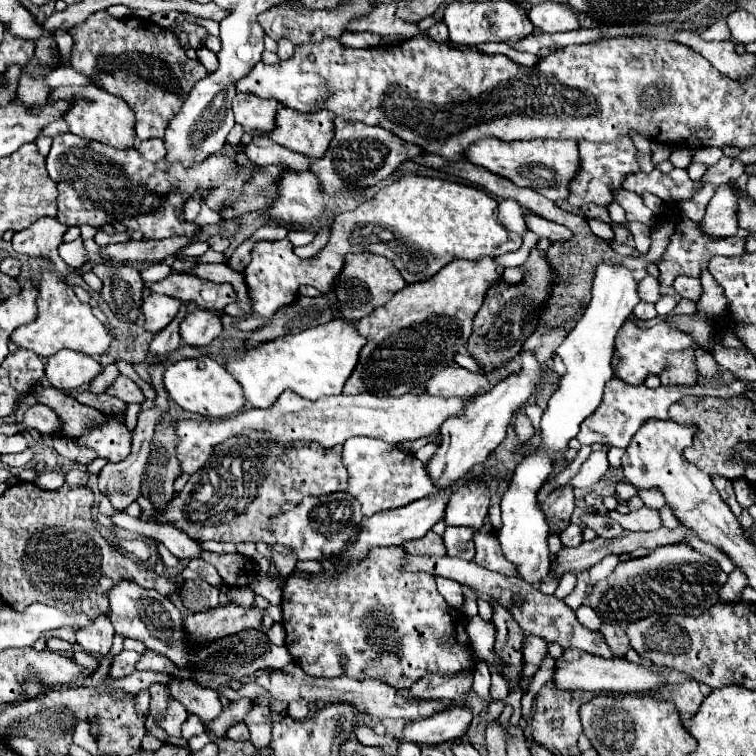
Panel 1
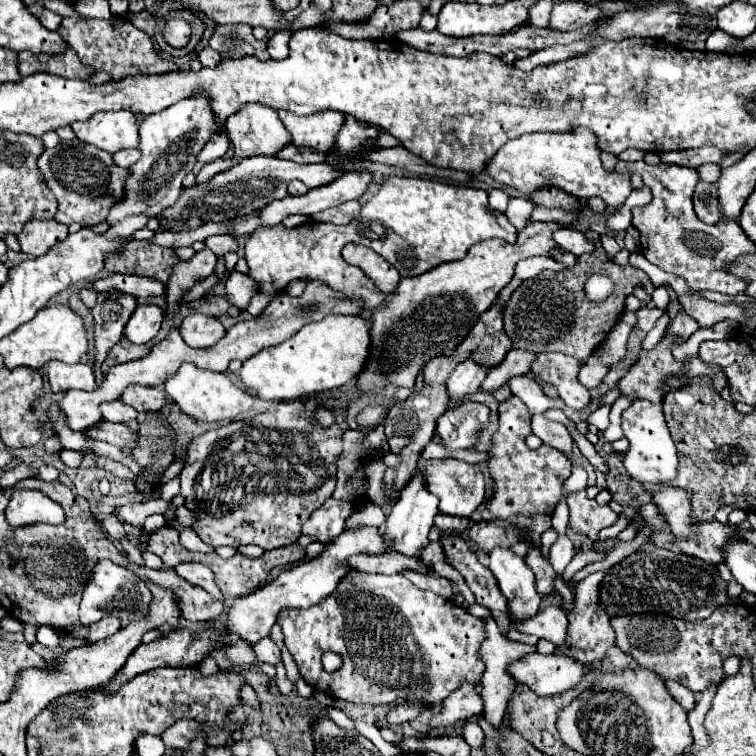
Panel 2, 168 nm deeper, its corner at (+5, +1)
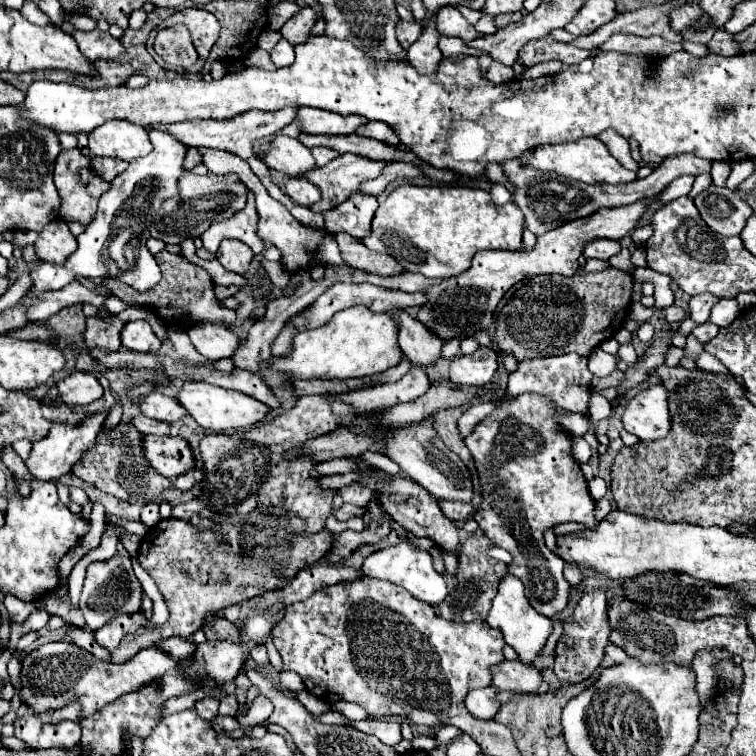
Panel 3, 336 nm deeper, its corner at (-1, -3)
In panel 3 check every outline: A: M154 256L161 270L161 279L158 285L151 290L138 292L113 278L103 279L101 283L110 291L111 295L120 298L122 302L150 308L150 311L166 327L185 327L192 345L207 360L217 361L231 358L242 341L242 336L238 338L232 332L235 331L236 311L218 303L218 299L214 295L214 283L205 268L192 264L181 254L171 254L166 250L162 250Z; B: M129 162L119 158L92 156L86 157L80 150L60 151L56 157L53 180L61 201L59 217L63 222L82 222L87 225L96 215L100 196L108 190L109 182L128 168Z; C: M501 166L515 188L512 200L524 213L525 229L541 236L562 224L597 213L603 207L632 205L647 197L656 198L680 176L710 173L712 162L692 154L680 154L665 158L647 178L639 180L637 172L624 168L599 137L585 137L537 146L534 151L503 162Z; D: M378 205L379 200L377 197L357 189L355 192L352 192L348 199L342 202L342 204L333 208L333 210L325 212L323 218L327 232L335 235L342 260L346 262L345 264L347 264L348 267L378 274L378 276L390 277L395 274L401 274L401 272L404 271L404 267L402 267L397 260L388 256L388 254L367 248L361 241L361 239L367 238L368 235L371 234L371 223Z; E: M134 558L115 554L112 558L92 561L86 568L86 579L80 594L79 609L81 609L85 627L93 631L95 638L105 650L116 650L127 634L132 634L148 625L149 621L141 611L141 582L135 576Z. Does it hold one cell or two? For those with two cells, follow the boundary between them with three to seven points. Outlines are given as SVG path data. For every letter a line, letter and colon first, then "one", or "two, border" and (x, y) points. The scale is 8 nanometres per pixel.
A: two, border (233, 328), (219, 322), (200, 321), (192, 324), (187, 329)
B: two, border (91, 157), (87, 165), (108, 182)
C: two, border (533, 151), (528, 159), (530, 165), (567, 179), (590, 184), (619, 184), (637, 179)
D: two, border (334, 234), (338, 231), (346, 231), (360, 239)
E: two, border (140, 611), (116, 614), (104, 625), (93, 631)

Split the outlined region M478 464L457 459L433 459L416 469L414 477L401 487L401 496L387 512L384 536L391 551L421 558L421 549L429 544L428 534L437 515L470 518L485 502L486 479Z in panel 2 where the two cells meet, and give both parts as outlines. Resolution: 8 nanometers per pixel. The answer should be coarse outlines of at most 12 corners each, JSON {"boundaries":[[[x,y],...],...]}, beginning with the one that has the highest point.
{"boundaries":[[[478,464],[420,466],[442,515],[470,518],[485,502]],[[420,467],[383,528],[391,551],[421,558],[439,514]]]}

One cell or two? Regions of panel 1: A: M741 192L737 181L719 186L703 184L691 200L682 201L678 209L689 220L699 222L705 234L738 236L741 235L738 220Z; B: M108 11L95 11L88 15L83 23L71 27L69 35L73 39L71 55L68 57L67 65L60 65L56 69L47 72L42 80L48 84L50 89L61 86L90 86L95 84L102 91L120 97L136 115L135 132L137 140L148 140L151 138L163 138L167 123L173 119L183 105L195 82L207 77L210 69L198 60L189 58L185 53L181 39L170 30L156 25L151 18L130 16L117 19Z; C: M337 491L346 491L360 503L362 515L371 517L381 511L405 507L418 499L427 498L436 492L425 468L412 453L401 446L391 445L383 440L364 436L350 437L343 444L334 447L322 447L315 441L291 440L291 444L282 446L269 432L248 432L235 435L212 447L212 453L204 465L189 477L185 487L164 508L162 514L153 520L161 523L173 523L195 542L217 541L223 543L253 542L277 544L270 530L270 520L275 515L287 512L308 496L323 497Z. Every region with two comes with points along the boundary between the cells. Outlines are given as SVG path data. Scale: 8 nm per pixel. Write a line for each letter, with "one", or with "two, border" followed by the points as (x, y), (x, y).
A: two, border (716, 186), (705, 207), (703, 218), (699, 222)
B: two, border (68, 64), (88, 76), (93, 83)
C: two, border (342, 444), (340, 458), (347, 473), (346, 490)

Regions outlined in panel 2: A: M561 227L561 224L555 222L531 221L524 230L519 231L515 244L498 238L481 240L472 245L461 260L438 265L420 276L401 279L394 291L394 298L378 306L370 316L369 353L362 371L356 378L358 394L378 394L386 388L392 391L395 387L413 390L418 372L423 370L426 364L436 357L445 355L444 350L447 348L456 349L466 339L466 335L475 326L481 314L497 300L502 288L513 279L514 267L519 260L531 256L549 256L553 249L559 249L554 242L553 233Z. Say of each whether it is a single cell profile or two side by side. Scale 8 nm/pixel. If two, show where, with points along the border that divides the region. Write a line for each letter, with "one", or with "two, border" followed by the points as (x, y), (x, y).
A: one

